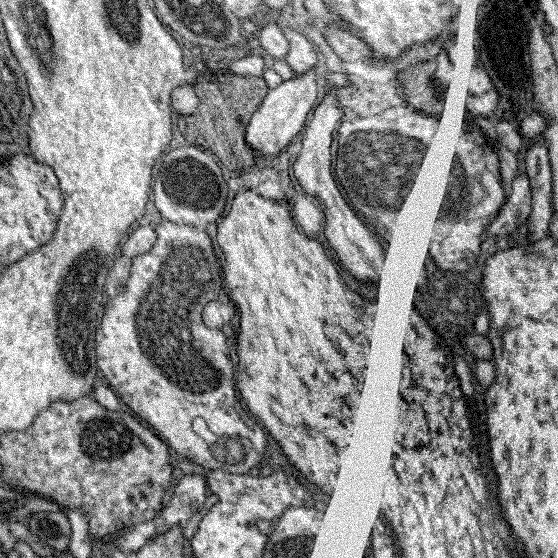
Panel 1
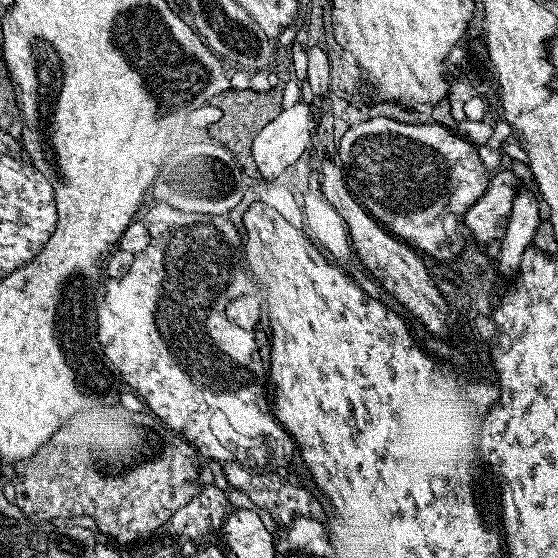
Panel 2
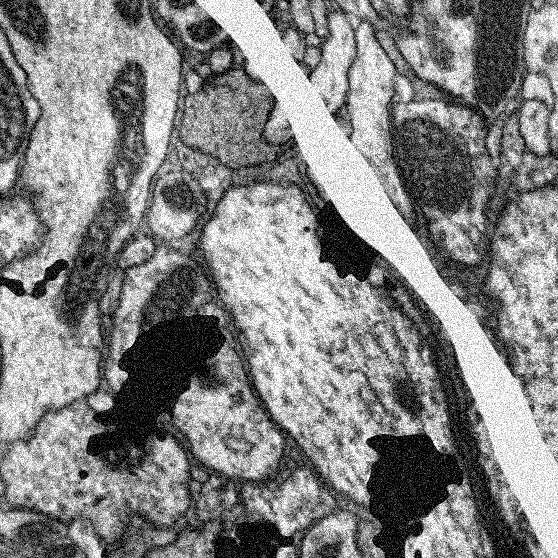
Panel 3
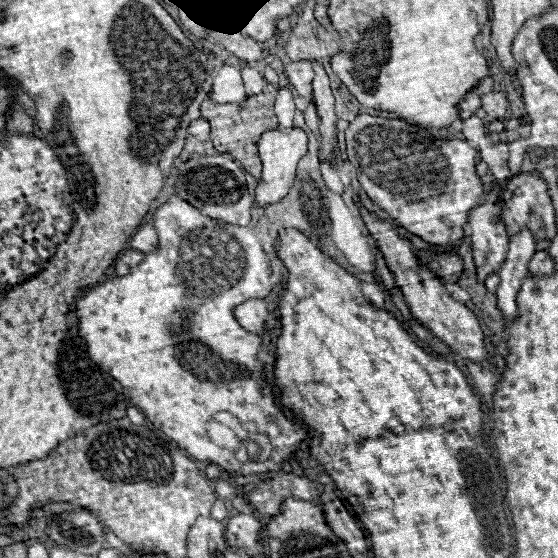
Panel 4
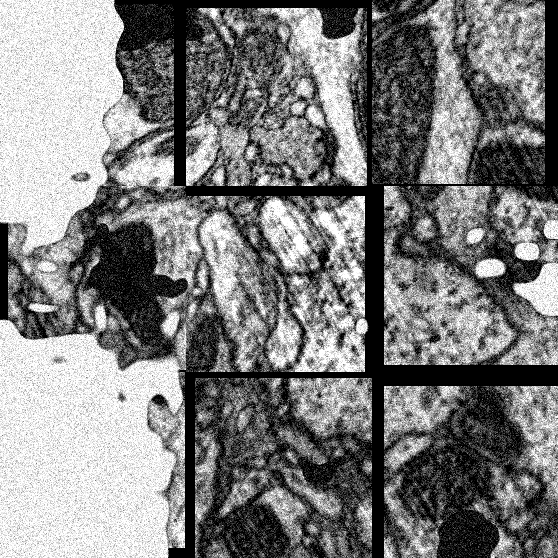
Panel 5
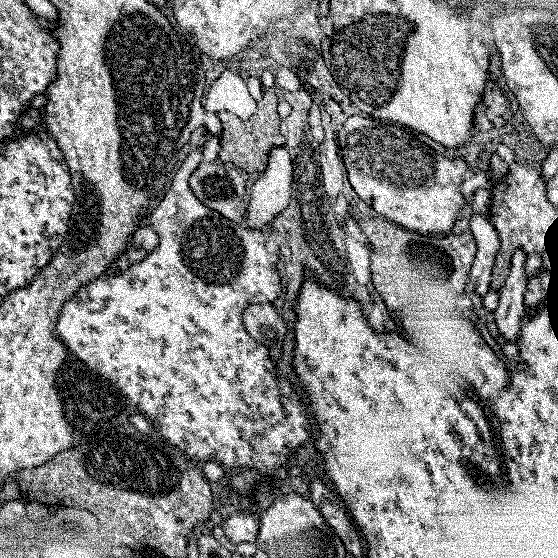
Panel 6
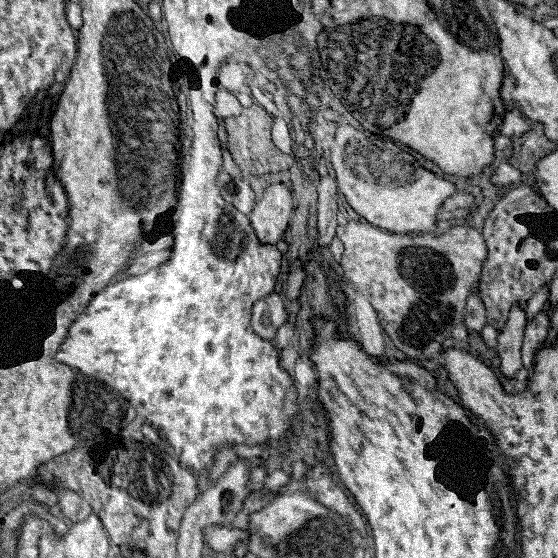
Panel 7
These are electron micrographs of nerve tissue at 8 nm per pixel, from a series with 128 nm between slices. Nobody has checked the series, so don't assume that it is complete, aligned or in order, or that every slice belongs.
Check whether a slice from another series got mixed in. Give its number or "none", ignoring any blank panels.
none

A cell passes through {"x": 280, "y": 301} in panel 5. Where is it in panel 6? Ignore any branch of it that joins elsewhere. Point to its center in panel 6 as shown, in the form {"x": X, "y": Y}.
{"x": 262, "y": 322}

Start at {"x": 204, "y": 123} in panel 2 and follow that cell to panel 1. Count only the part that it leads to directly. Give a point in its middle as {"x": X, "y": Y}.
{"x": 184, "y": 101}

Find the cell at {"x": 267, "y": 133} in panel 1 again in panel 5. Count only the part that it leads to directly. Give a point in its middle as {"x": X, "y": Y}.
{"x": 295, "y": 242}

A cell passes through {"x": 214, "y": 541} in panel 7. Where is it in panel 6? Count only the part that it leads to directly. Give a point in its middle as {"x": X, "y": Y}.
{"x": 238, "y": 528}

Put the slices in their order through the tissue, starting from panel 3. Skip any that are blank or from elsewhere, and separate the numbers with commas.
3, 1, 2, 4, 6, 7, 5

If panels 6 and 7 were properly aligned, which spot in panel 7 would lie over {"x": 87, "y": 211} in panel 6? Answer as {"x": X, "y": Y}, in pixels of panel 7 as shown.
{"x": 82, "y": 229}

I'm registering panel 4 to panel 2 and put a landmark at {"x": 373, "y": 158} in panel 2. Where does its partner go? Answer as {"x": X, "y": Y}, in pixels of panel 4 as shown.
{"x": 387, "y": 151}

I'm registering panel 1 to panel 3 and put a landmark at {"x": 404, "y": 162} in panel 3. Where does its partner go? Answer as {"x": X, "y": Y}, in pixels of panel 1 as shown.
{"x": 349, "y": 173}

